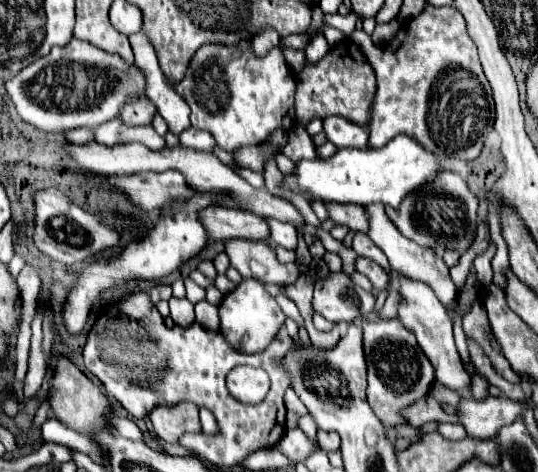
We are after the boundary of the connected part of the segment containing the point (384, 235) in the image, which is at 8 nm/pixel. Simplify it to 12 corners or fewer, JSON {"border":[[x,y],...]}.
{"border":[[372,204],[368,236],[392,272],[426,282],[444,306],[458,298],[448,266]]}

